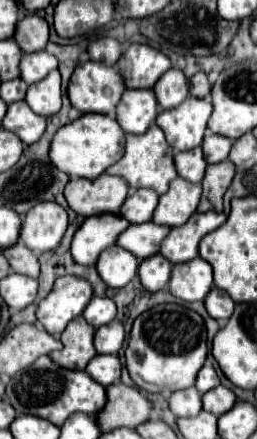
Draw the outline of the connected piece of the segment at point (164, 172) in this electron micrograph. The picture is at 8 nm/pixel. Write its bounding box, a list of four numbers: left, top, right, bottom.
[107,125,177,195]

